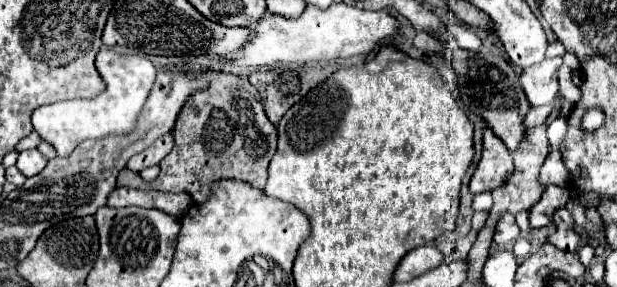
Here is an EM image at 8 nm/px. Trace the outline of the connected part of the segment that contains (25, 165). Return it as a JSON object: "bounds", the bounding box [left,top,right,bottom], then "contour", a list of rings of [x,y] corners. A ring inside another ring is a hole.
{"bounds":[17,149,47,177],"contour":[[[29,149],[29,151],[23,151],[19,153],[19,159],[17,159],[17,169],[25,175],[25,177],[33,177],[33,175],[39,175],[47,165],[47,159],[37,151],[37,149]]]}

